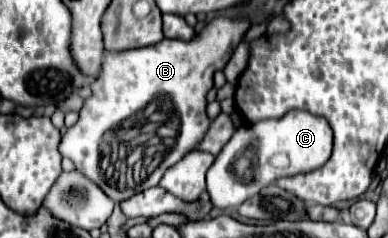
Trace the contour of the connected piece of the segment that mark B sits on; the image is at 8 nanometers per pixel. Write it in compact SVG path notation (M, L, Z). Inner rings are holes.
M219 16L211 20L191 42L163 38L151 48L139 48L119 54L105 50L101 74L91 84L93 96L85 100L85 106L79 110L79 120L71 128L67 128L61 138L61 156L73 160L75 168L79 168L83 176L95 182L117 204L147 188L157 186L165 170L177 164L203 138L203 132L207 132L211 120L205 112L205 96L213 88L213 72L225 68L247 28L249 20L229 20ZM135 150L141 150L141 154L139 160L131 164L129 156Z

